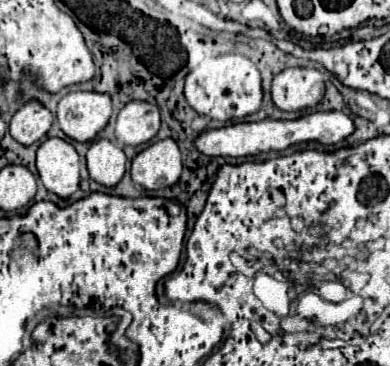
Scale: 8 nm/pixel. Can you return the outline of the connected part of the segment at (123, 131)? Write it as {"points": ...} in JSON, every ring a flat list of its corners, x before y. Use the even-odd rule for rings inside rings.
{"points":[[131,100,125,108,117,114,115,124,115,138,119,144,139,146,149,142,161,124,159,106,145,102,145,100]]}

